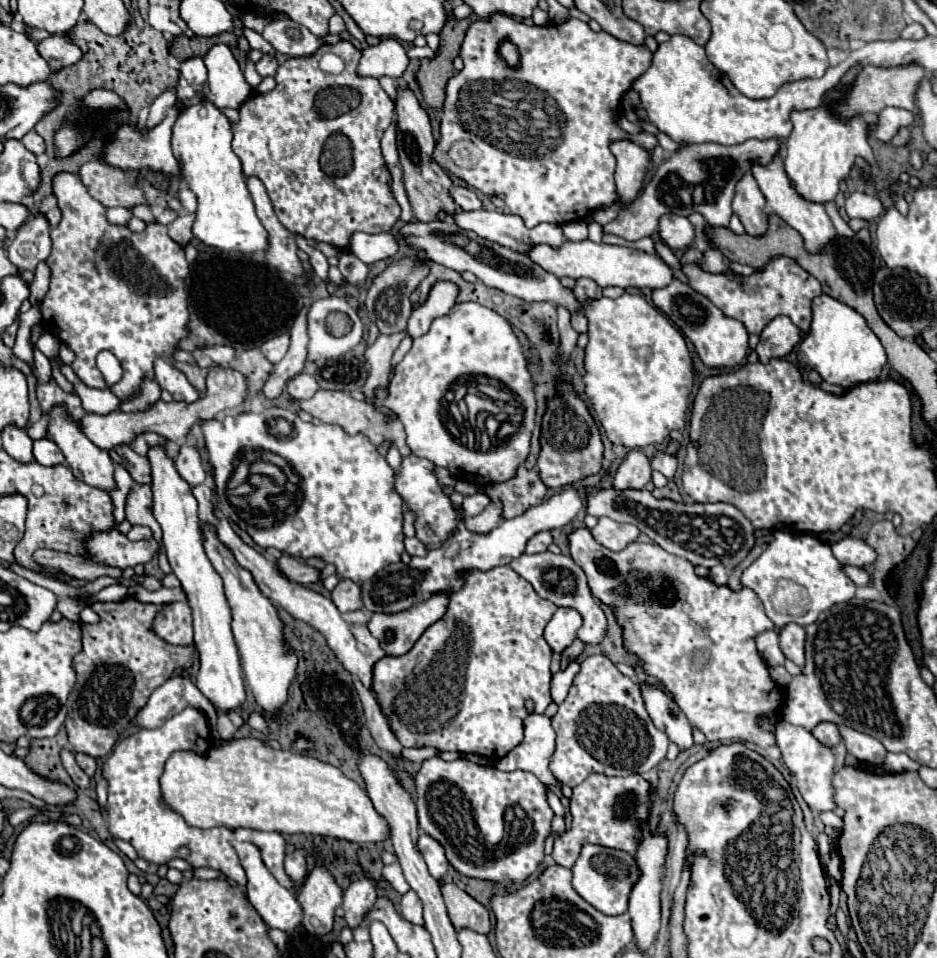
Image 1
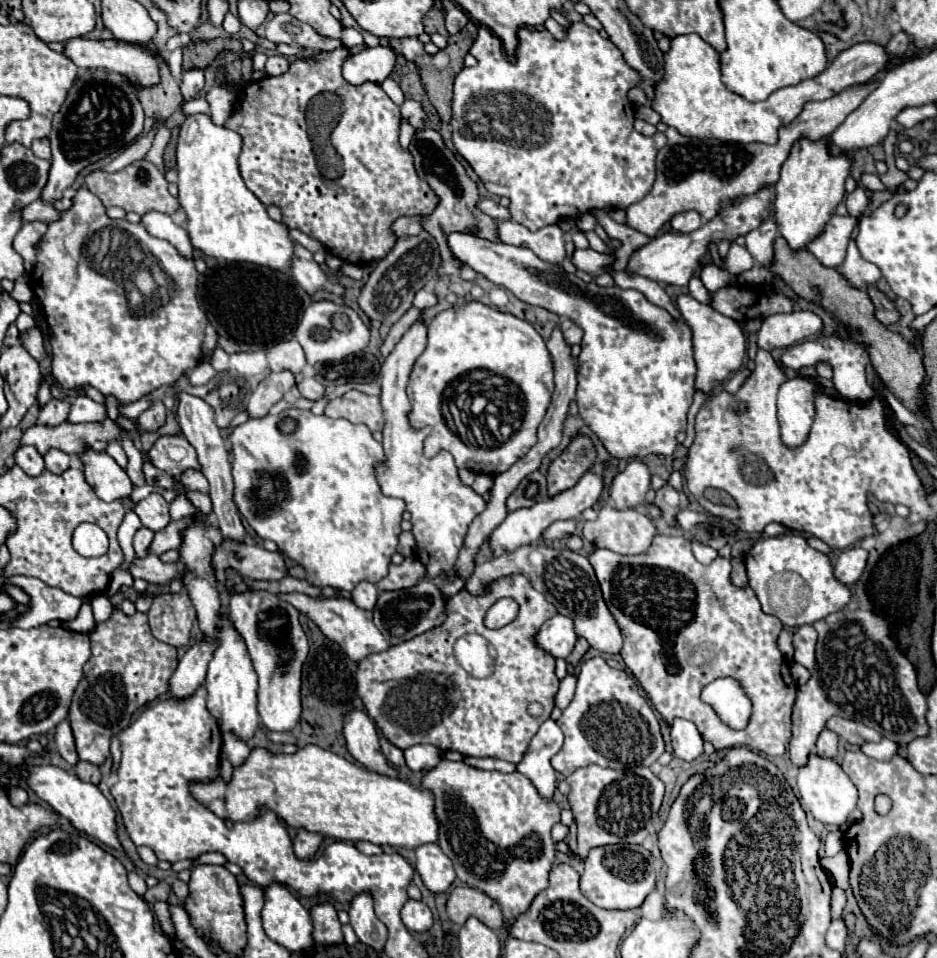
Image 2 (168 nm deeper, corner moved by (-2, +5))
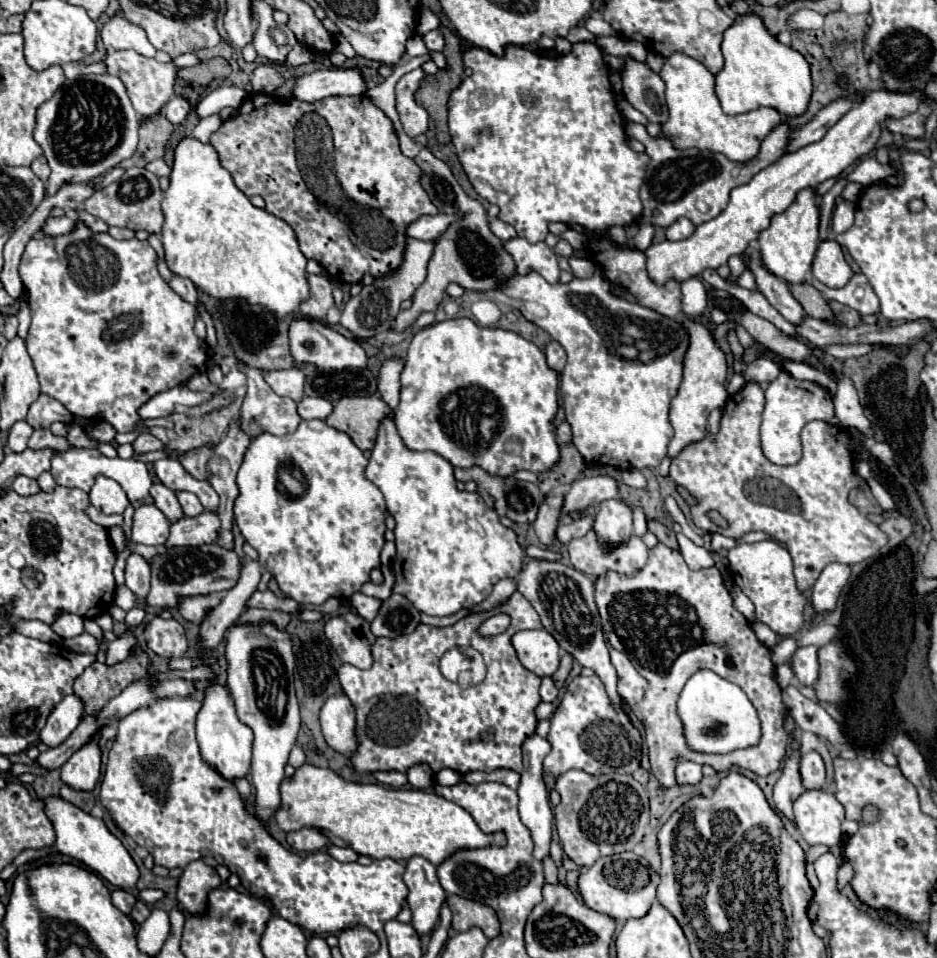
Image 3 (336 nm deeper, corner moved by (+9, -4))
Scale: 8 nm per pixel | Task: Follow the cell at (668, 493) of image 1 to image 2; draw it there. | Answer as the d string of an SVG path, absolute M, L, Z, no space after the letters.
M664 485L656 491L656 499L654 503L662 509L664 513L664 519L668 525L674 525L674 515L682 509L688 507L688 497L684 491L676 491L674 487L670 485Z

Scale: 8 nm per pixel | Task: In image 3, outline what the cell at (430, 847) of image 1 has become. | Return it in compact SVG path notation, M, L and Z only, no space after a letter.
M415 856L407 862L403 882L409 888L409 908L413 912L411 926L419 936L431 934L437 920L439 908L445 900L445 890L439 884L435 866L423 856Z

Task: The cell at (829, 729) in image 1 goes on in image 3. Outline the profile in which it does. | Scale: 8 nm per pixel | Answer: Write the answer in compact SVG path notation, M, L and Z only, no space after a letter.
M807 752L801 756L799 772L801 772L801 784L805 790L825 788L825 764L817 752Z

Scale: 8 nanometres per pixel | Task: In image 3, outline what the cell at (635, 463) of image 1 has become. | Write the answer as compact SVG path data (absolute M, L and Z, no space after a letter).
M605 500L601 502L599 514L595 518L593 530L597 532L597 540L601 540L603 552L611 552L617 544L623 544L633 534L633 510L621 500Z

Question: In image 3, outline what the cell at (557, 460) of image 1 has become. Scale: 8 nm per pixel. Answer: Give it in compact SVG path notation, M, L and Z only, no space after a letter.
M551 496L547 498L537 514L537 520L533 522L535 534L541 540L541 544L551 546L555 542L555 532L559 526L559 514L563 506L563 496Z

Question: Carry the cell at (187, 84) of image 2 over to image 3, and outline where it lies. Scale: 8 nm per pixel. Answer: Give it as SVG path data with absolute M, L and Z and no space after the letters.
M173 96L173 98L167 102L167 106L165 106L163 112L165 112L167 120L169 120L173 126L181 126L183 120L187 118L187 114L189 114L189 102L187 102L185 98L181 98L181 96Z

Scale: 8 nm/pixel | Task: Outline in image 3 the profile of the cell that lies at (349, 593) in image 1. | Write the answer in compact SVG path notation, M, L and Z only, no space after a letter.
M357 592L357 594L351 596L351 604L359 612L359 616L365 618L367 622L373 622L373 616L377 616L377 608L381 608L381 600L365 596L361 592Z

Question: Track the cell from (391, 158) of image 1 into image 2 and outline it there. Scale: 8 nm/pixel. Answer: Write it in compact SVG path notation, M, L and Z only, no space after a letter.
M406 99L404 105L400 107L400 115L402 119L406 119L412 127L426 127L424 125L424 111L422 111L422 105L412 101L412 99Z

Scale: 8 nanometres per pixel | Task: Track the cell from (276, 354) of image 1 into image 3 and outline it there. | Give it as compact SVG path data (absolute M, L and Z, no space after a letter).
M289 368L289 370L273 370L265 374L265 382L273 388L275 394L279 396L289 396L295 402L303 398L303 384L305 384L305 374L299 368Z

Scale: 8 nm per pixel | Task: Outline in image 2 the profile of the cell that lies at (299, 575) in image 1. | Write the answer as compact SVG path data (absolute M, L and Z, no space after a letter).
M224 539L220 547L216 547L212 555L212 565L216 571L232 567L246 579L280 581L288 577L288 567L282 553L270 553L264 547L244 545L228 539Z

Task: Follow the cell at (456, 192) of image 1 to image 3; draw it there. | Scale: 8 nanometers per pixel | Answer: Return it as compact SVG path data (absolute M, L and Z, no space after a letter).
M493 218L493 220L491 220L491 230L493 230L493 234L495 234L497 238L501 238L503 242L513 240L513 238L517 236L515 228L513 228L511 224L505 224L505 222L499 220L499 218Z

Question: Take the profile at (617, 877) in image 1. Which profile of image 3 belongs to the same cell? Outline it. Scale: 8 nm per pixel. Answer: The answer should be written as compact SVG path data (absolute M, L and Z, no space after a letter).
M617 854L617 856L599 858L591 868L581 870L579 894L589 908L603 912L615 920L629 920L629 918L641 918L649 912L655 900L657 882L659 876L655 874L655 870L649 868L647 862L641 864L637 856L629 858L627 854L625 856Z

